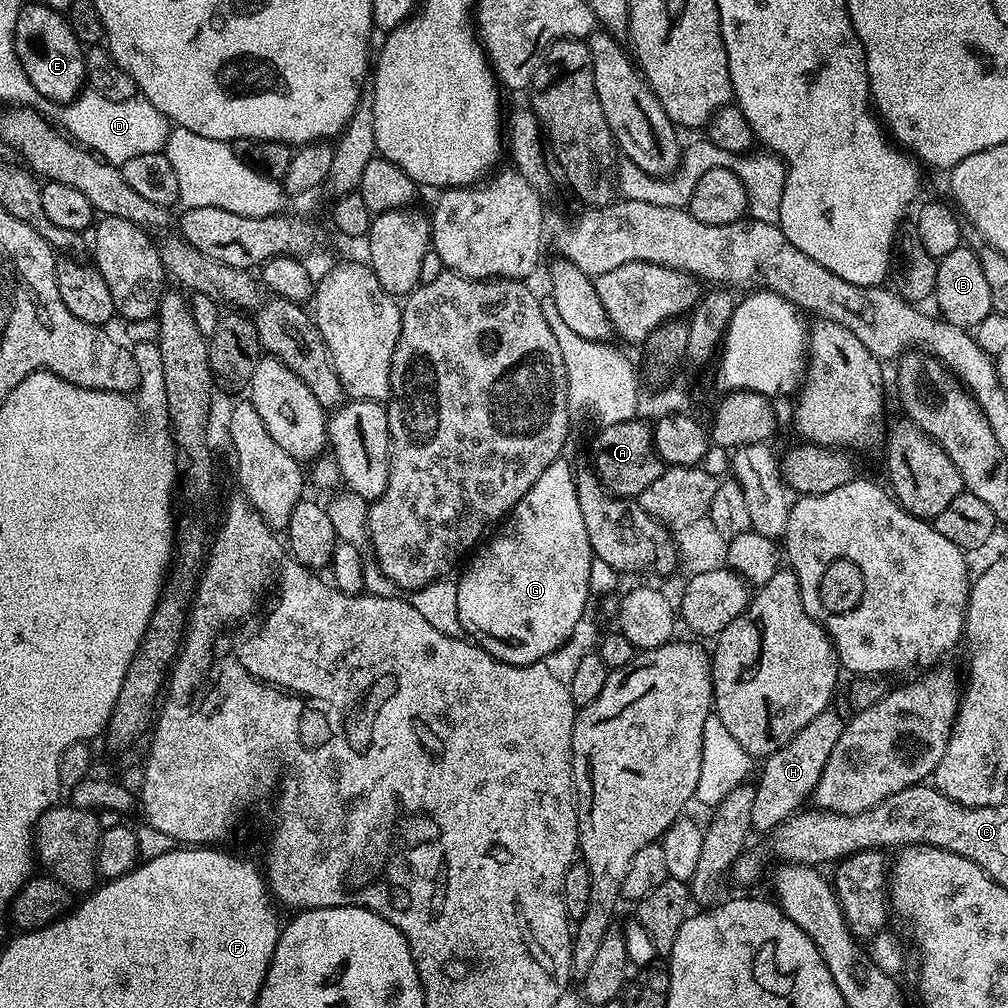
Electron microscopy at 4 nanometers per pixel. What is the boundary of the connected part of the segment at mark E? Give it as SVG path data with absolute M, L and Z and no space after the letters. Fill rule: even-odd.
M39 2L25 3L14 26L14 46L26 76L45 101L56 100L57 105L68 104L80 95L86 84L84 75L85 49L78 42L74 30L70 30L64 12L55 12Z

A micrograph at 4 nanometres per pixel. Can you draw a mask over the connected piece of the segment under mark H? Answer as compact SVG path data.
M834 710L824 711L814 718L814 722L806 722L782 750L763 761L764 769L760 772L760 781L755 781L754 810L752 811L753 829L771 833L784 821L801 811L804 799L811 797L816 791L818 778L822 778L822 770L826 770L826 758L830 758L830 750L834 750L834 742L842 734L845 721L840 720Z

